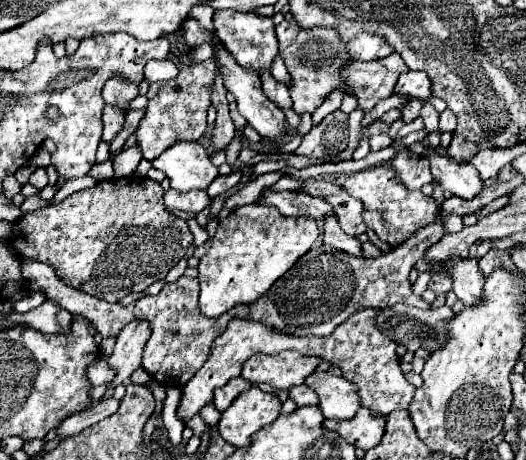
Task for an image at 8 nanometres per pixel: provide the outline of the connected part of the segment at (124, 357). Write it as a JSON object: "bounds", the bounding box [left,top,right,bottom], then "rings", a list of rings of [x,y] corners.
{"bounds":[107,321,149,389],"rings":[[[133,321],[123,329],[123,333],[119,333],[115,351],[107,359],[109,367],[115,369],[113,381],[107,383],[109,389],[129,379],[131,373],[137,367],[141,367],[141,353],[143,353],[143,345],[147,343],[147,337],[149,337],[149,325],[145,321]]]}

